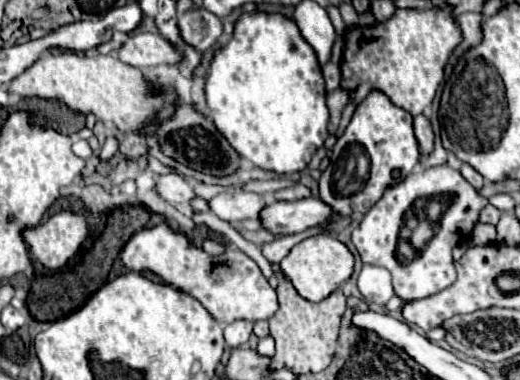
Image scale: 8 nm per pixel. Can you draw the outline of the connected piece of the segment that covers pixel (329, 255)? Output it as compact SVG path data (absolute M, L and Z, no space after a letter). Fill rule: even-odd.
M318 234L310 236L302 242L298 242L288 256L280 262L282 272L292 282L292 286L298 290L298 294L310 302L320 302L326 296L330 296L342 282L346 282L354 268L354 256L350 250L334 236Z

